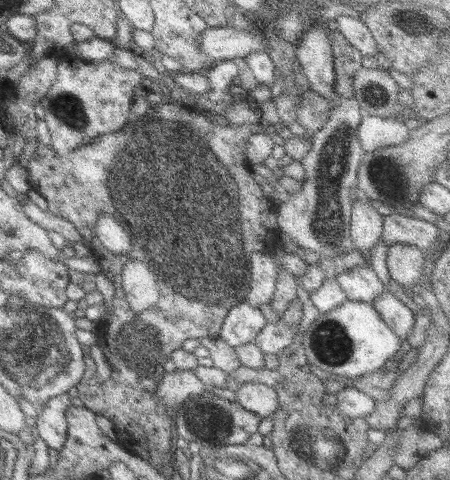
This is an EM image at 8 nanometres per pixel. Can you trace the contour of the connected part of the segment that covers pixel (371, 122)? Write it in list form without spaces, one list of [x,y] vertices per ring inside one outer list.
[[[363,115],[357,128],[358,140],[365,152],[402,144],[409,139],[410,130],[402,117],[382,118]]]

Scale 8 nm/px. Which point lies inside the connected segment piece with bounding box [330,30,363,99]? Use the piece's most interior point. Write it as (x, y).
(347, 60)

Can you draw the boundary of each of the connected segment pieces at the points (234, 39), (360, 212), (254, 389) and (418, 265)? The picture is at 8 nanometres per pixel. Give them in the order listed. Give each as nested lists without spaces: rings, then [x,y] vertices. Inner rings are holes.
[[[208,27],[199,33],[200,50],[214,62],[246,58],[253,52],[267,52],[267,40],[262,35],[232,27]]]
[[[361,194],[353,202],[350,218],[350,238],[358,250],[370,250],[382,239],[382,216]]]
[[[248,382],[237,386],[236,403],[260,418],[272,416],[279,408],[277,390],[262,382]]]
[[[400,244],[388,248],[386,266],[390,278],[404,289],[411,289],[422,281],[424,253],[418,248]]]

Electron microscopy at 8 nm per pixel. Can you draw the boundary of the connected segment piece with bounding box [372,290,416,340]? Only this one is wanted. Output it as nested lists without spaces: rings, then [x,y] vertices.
[[[388,290],[375,298],[373,307],[380,313],[381,319],[401,340],[413,332],[416,315]]]

